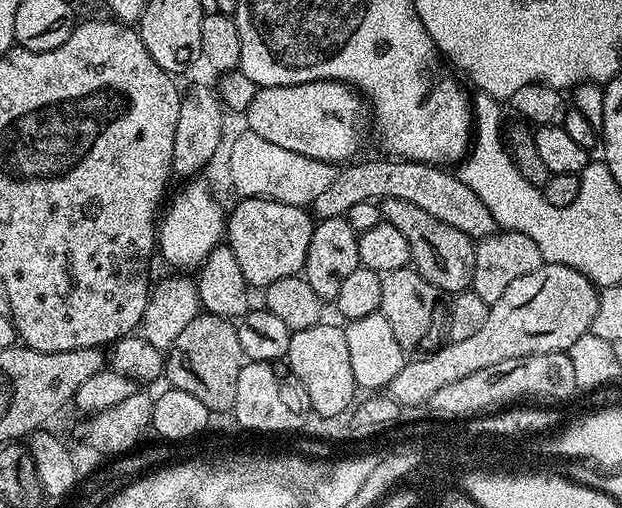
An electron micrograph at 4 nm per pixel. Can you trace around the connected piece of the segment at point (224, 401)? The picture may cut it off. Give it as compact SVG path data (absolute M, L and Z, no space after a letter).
M203 311L177 335L174 345L166 354L165 377L171 380L168 381L170 388L186 391L189 395L201 399L201 403L205 403L205 407L211 410L212 414L219 415L219 413L225 412L226 409L228 412L235 408L237 375L241 375L244 364L245 358L236 322Z

